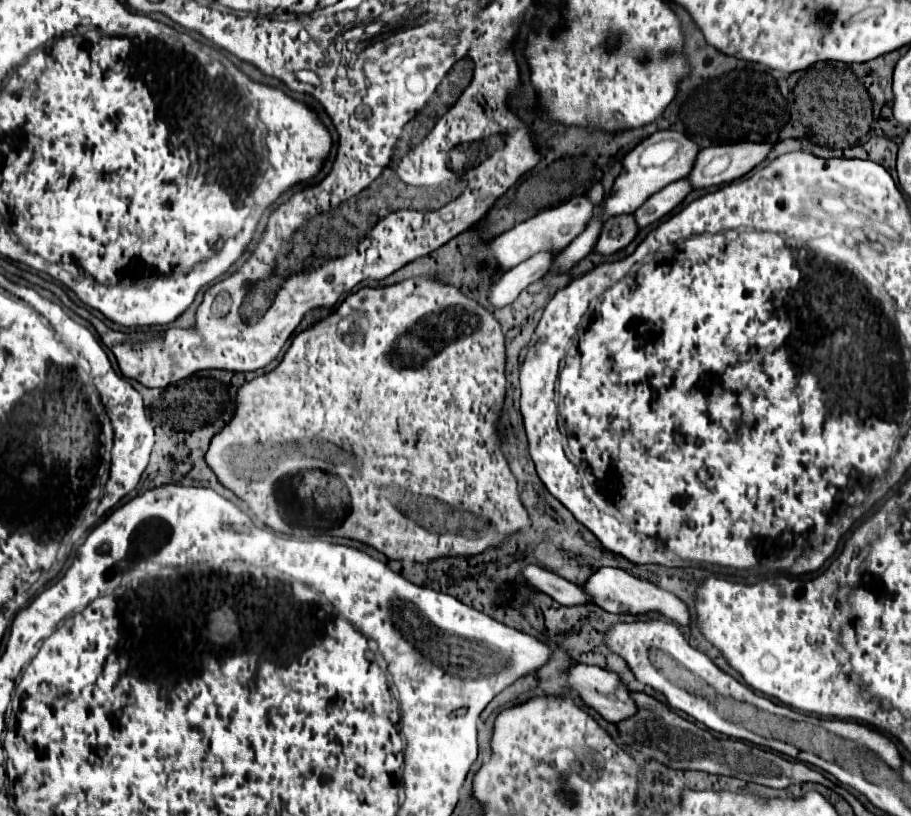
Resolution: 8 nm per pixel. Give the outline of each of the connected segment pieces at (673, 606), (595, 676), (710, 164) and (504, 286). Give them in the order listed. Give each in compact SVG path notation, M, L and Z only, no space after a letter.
M600 568L584 584L584 590L590 594L592 602L596 606L604 608L606 612L634 614L634 616L656 612L656 614L662 614L662 616L670 618L672 622L676 622L680 626L690 626L692 624L692 614L690 614L688 606L676 594L672 594L668 590L662 590L648 580L636 578L636 576L632 576L632 574L628 574L626 570L620 570L620 568Z
M572 664L568 670L572 690L576 690L586 704L590 704L608 722L622 722L636 714L630 690L612 670L588 664Z
M738 142L704 148L688 178L694 188L710 188L738 180L762 164L772 148L772 142Z
M534 254L526 262L508 270L490 288L488 298L490 298L492 306L502 308L506 304L512 304L526 286L530 286L532 282L536 282L538 278L542 278L548 272L548 266L552 266L552 258L556 258L556 254Z

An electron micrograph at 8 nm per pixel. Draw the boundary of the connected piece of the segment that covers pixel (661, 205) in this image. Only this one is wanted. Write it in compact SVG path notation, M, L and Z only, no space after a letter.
M680 178L672 184L668 184L666 188L662 188L660 192L656 192L654 196L650 196L636 212L636 222L640 228L646 228L648 224L664 218L666 214L670 214L688 194L692 192L692 186L688 186L688 178Z

